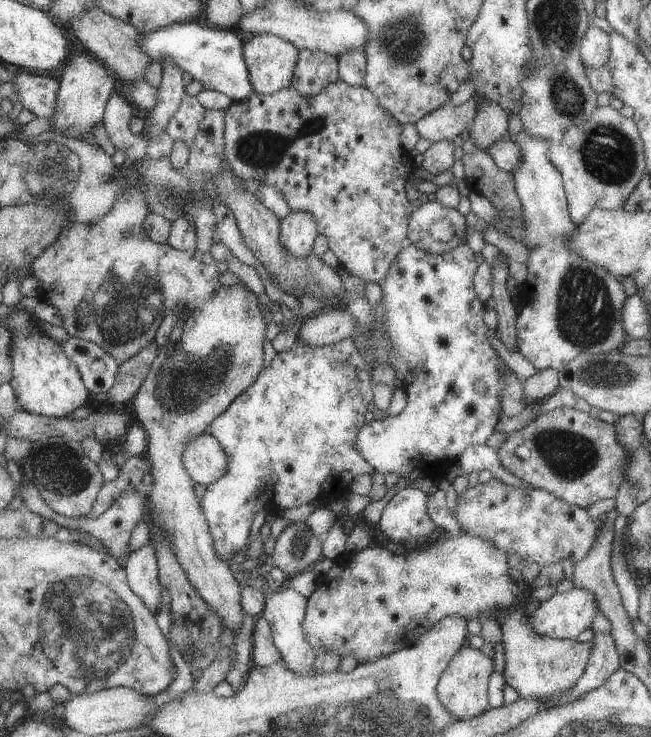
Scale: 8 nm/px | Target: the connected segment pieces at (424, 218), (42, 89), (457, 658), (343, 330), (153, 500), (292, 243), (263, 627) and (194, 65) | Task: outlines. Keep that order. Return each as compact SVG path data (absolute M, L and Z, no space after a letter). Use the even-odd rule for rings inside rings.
M427 201L421 203L419 208L413 211L412 222L408 227L407 243L411 243L415 248L421 249L429 254L441 254L447 252L449 248L455 248L457 244L463 242L466 232L465 217L453 208L443 208L437 201ZM439 220L447 220L453 226L453 236L451 240L437 240L431 236L431 226Z
M21 72L16 73L11 82L22 108L29 110L35 117L51 118L53 116L53 98L55 98L57 86L60 86L57 80L49 76Z
M468 644L453 655L451 662L444 668L436 686L436 694L445 709L457 718L457 721L469 720L488 709L487 682L491 674L491 660L483 656L479 649Z
M325 308L303 319L297 338L310 347L320 347L351 338L356 328L357 320L349 312Z
M241 282L221 286L213 300L190 313L190 316L179 316L171 328L167 344L157 351L131 406L147 433L146 463L153 478L153 484L145 489L151 504L149 516L165 530L173 556L189 584L221 618L221 626L236 635L244 616L240 604L242 586L237 584L228 564L217 557L208 520L194 494L194 483L184 468L182 456L185 447L207 432L209 423L256 379L261 370L265 322L255 292ZM171 394L197 398L171 398Z
M289 209L289 214L278 226L279 244L293 256L303 258L309 256L314 247L316 236L316 217L308 212L297 212Z
M262 616L254 620L252 636L253 644L249 655L251 664L269 666L281 659L279 651L275 648L273 640L271 640L271 626Z
M196 19L186 23L171 23L141 35L141 48L152 57L152 62L163 58L173 60L182 72L202 83L203 89L226 94L232 101L245 100L254 92L248 66L244 62L241 36L234 29L213 28Z

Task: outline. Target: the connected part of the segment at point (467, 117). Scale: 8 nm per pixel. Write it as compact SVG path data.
M472 96L465 103L452 105L449 102L428 112L414 123L417 134L429 142L451 141L467 129L476 115L476 101Z

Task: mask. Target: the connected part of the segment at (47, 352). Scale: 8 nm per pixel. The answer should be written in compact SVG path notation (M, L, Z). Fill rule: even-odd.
M16 306L5 318L4 325L11 334L9 358L12 369L9 384L23 411L49 418L67 417L77 408L85 406L89 394L79 378L76 364L69 360L61 346L57 346L35 321L31 314Z

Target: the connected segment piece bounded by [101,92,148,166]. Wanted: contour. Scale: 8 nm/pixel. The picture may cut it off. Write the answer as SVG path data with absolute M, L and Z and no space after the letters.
M115 92L106 102L101 120L111 144L123 152L125 166L146 158L148 142L141 134L130 131L131 107L121 93Z

